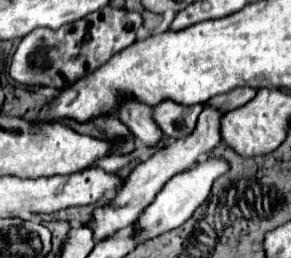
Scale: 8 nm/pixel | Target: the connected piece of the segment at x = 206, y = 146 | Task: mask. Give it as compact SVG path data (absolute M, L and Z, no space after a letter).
M204 108L198 118L198 124L190 136L186 136L182 140L172 140L168 146L158 150L152 158L148 158L146 162L140 162L134 168L134 172L126 178L124 186L116 192L116 198L108 206L94 210L94 220L88 222L94 230L94 240L108 238L108 236L116 234L118 230L134 224L138 220L138 214L142 214L142 210L156 198L158 190L162 190L162 186L174 174L188 170L192 164L202 160L220 142L220 116L222 116L222 112L218 112L214 108Z

